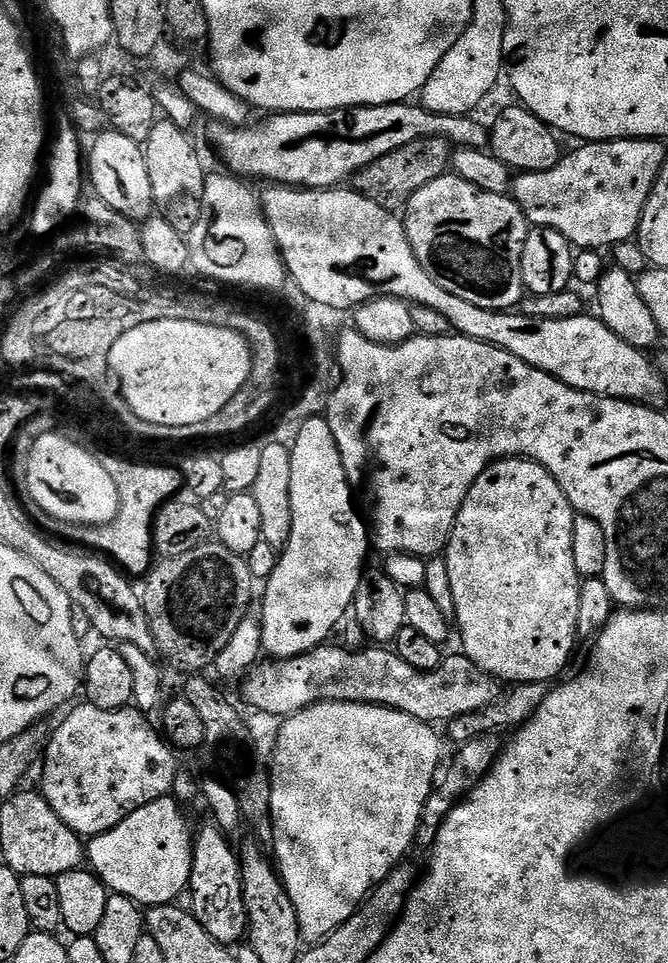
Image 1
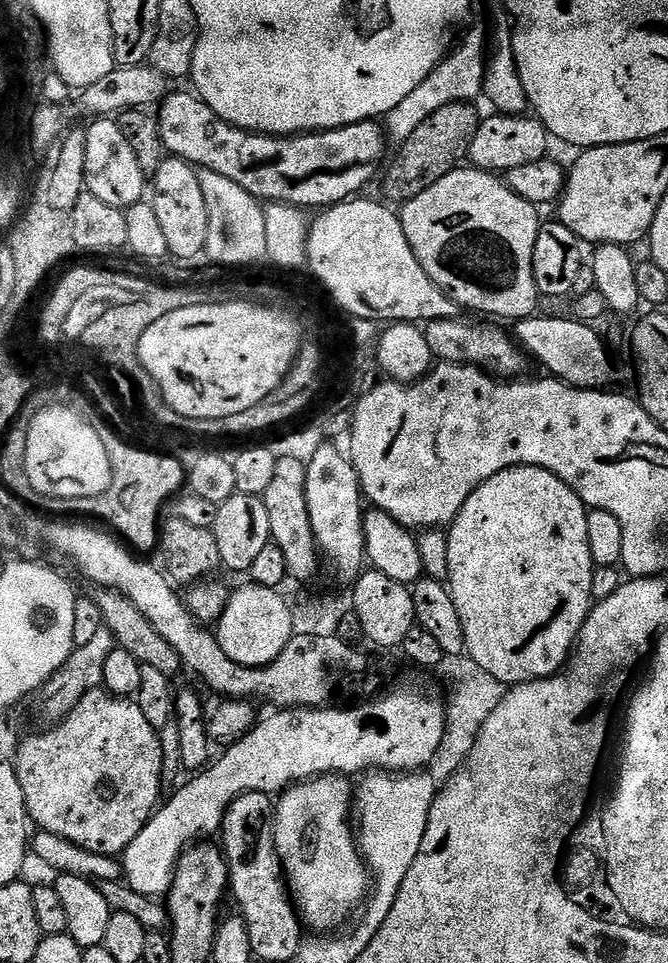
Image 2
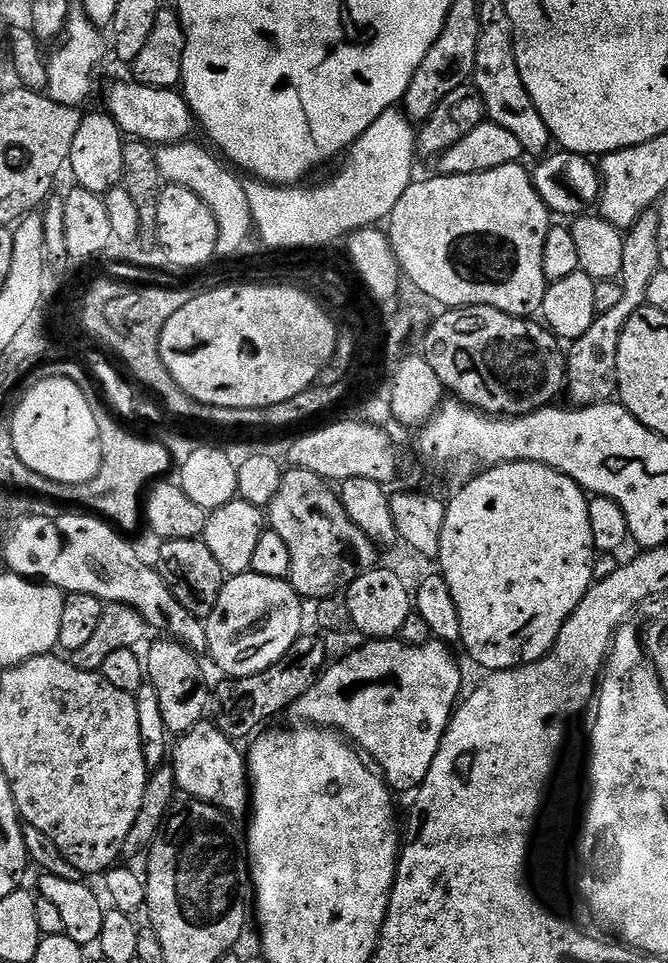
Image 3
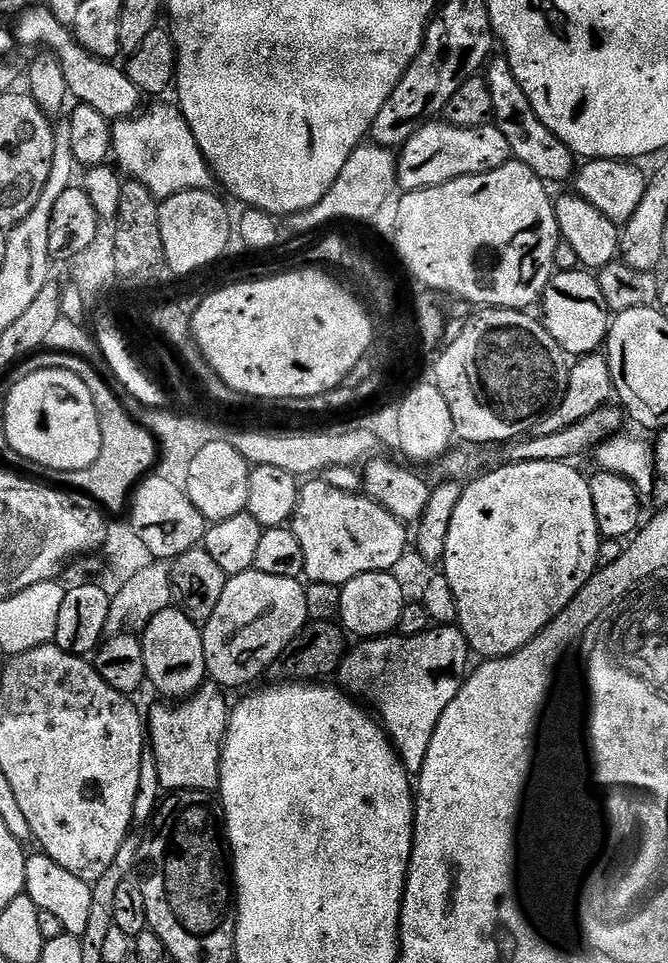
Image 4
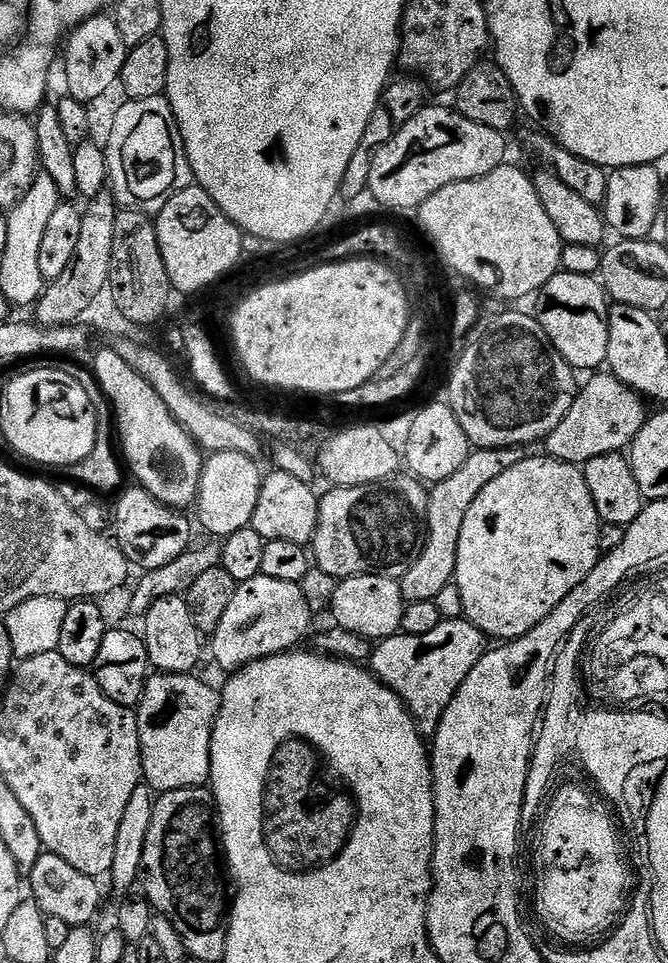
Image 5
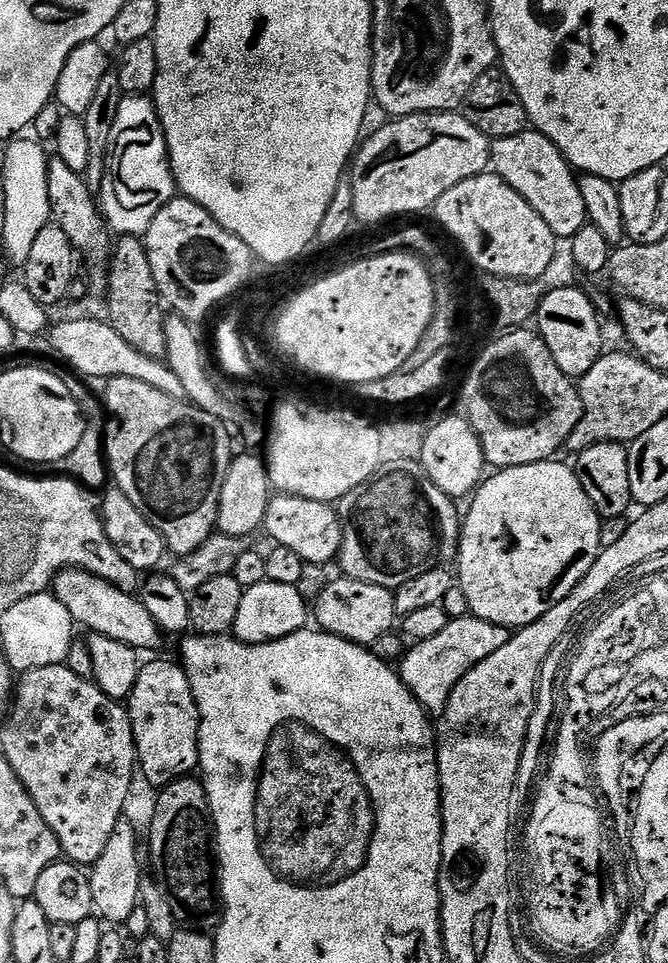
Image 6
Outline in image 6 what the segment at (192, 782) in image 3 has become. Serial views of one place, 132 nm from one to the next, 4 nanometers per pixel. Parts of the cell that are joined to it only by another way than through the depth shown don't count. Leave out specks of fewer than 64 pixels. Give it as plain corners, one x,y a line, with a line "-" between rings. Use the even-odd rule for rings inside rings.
175,659
152,660
141,667
138,682
128,696
126,707
132,719
139,771
156,790
175,780
191,777
200,762
200,711
190,678

